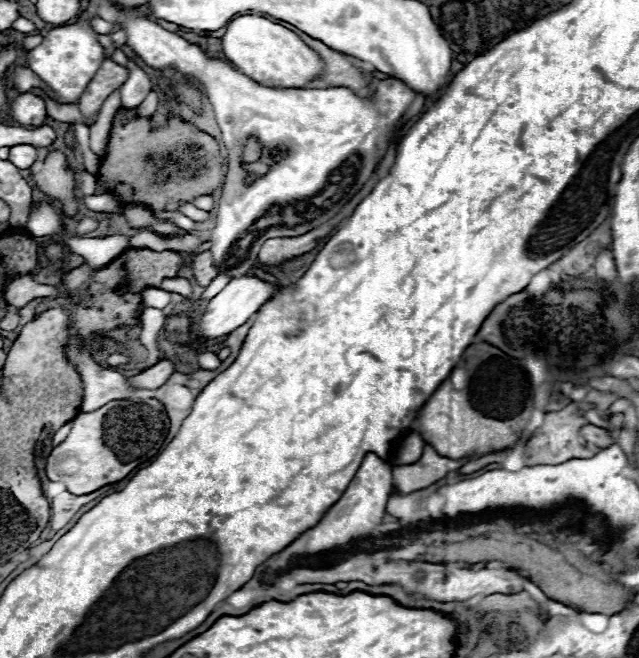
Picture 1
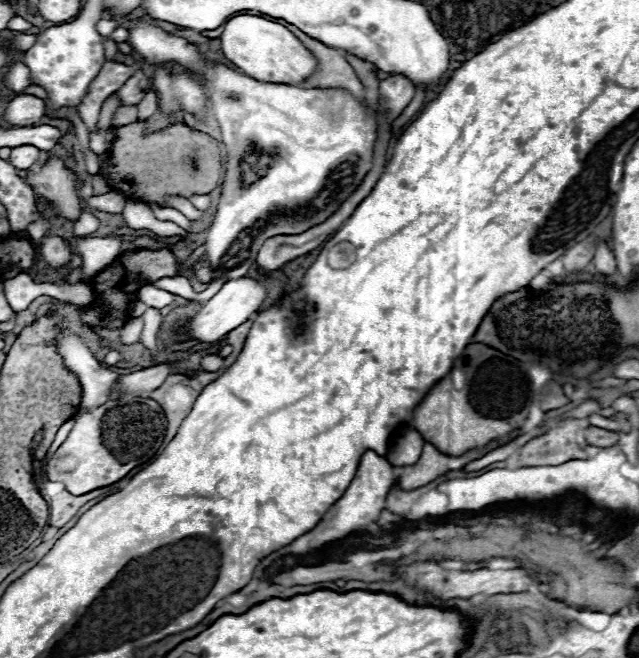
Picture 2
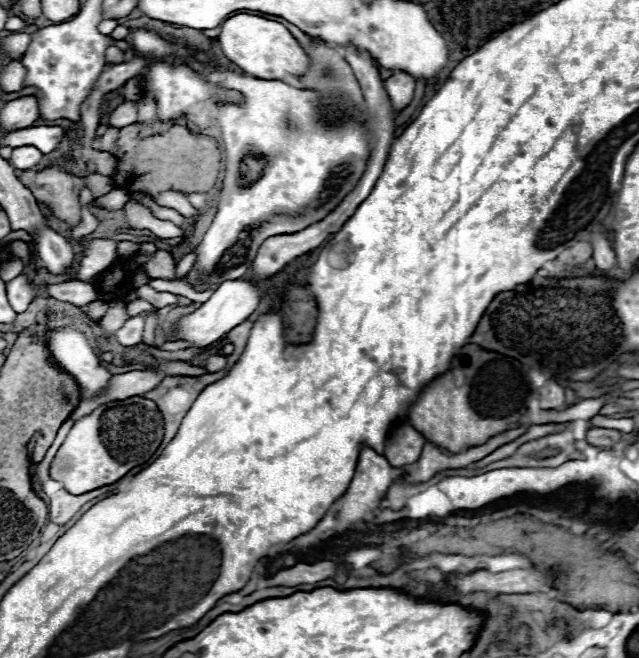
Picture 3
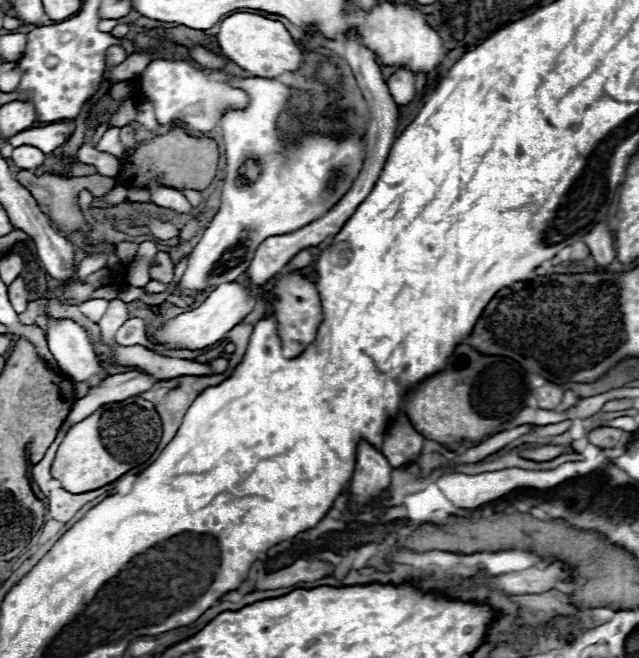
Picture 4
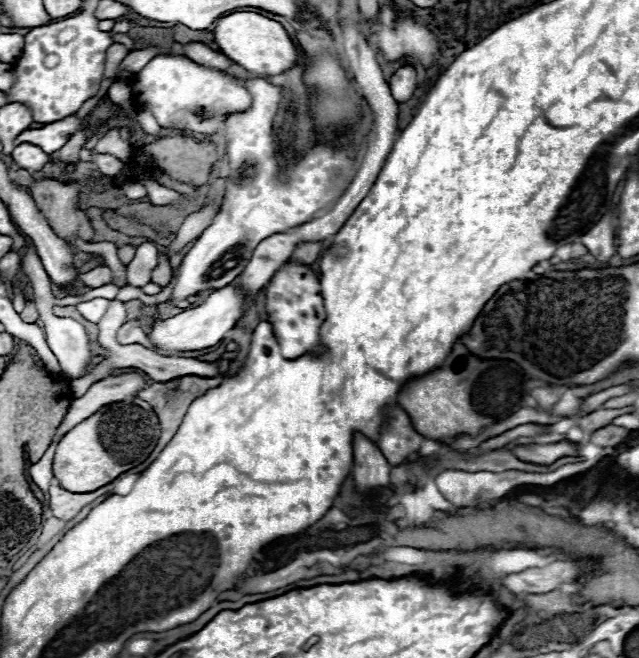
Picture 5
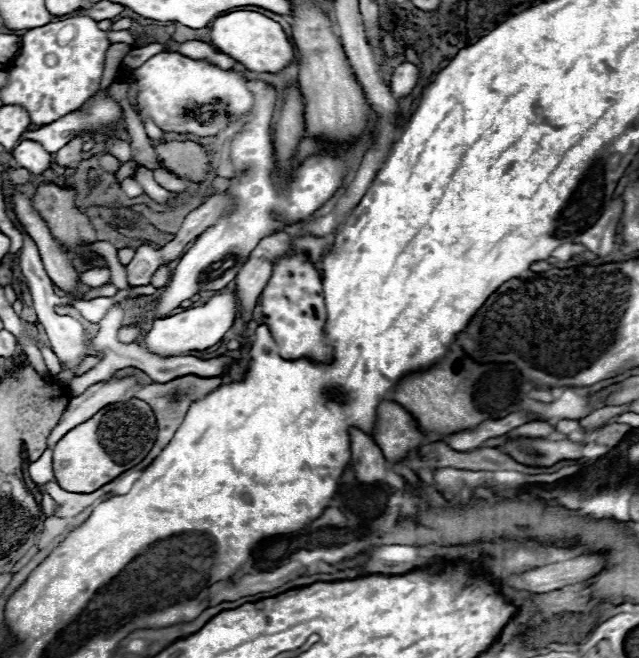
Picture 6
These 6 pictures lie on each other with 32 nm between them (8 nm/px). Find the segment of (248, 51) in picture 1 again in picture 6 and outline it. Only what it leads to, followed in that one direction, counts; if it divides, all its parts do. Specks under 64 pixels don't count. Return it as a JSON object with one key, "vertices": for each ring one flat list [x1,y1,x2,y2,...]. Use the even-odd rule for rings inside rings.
{"vertices":[[234,10,228,14,220,14,210,22,210,38,220,52,230,54,252,72,278,72,294,58,292,44,286,38,282,26,260,12]]}

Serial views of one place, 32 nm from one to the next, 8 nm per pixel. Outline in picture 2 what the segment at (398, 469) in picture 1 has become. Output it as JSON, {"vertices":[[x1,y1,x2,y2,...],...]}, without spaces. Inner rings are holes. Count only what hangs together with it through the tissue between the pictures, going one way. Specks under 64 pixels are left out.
{"vertices":[[490,442,482,450,470,450,470,452,460,454,460,456,446,456,446,454,438,452,432,444,426,444,424,452,422,452,422,456,416,464,400,466,400,468,394,470,394,474,396,474,396,480,402,488,406,488,406,490,418,488,418,486,424,486,424,484,432,482,434,478,438,478,440,474,444,474,448,470,464,468,466,464,482,458,484,454,494,450,496,446,498,446,498,442]]}

